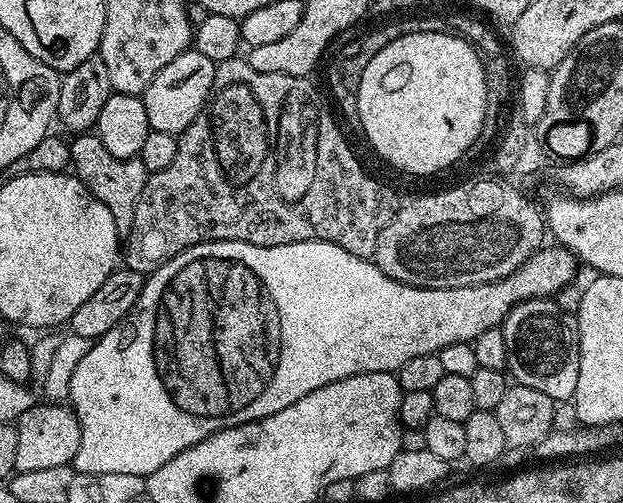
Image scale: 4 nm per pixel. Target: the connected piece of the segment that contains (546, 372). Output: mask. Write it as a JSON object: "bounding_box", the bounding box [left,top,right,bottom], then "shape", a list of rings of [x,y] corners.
{"bounding_box":[500,298,581,402],"shape":[[[534,298],[517,304],[505,315],[505,323],[500,325],[503,338],[507,338],[507,362],[505,367],[508,375],[516,383],[531,386],[531,390],[540,390],[554,402],[572,401],[575,386],[579,386],[579,342],[581,327],[577,325],[577,317],[559,310],[553,298]]]}

